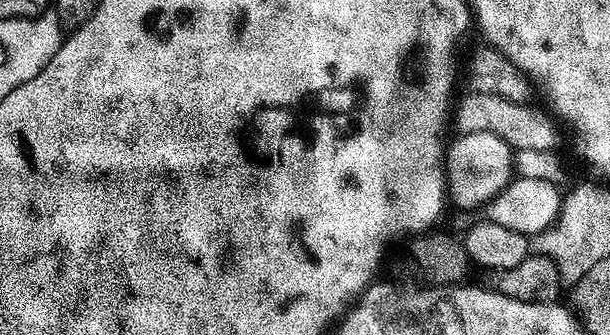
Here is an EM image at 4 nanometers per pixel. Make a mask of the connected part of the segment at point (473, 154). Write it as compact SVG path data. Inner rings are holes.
M469 133L460 134L453 147L447 151L448 168L448 194L452 204L456 203L463 211L475 211L478 207L486 208L493 204L501 194L510 186L513 176L516 174L515 156L513 148L501 137L493 137L493 133Z

